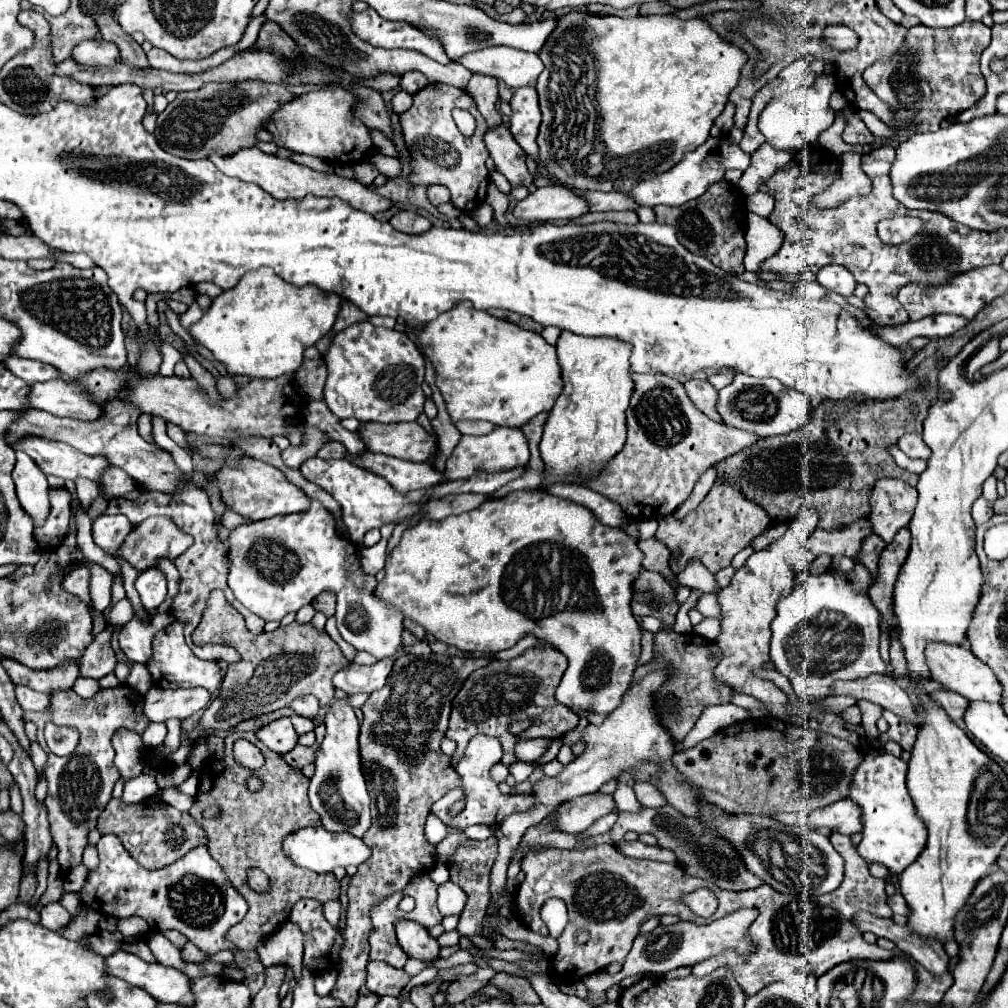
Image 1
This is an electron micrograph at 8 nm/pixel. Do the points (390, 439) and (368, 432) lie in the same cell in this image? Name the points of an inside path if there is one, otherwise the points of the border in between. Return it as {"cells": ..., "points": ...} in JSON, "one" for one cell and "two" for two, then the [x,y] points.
{"cells":"one","points":[[379,438]]}

